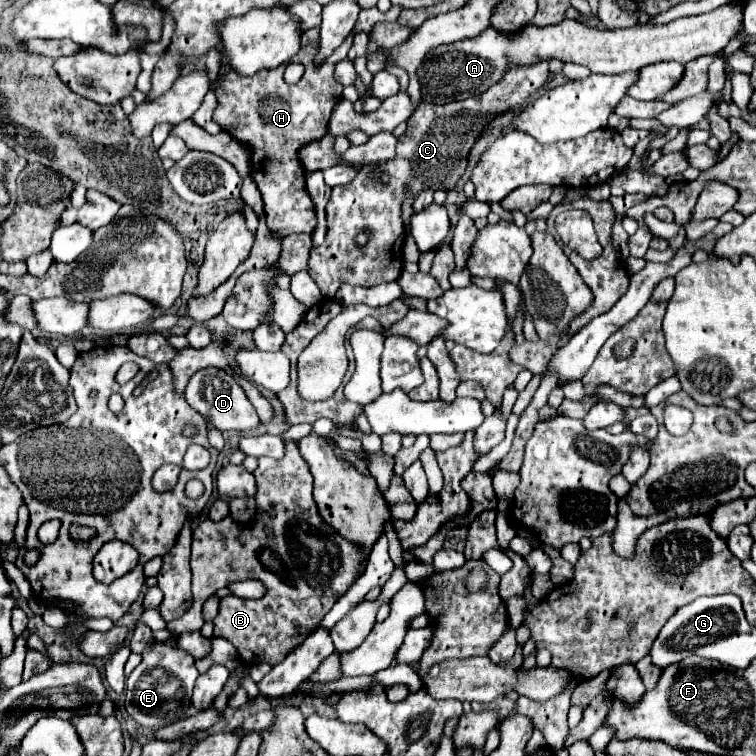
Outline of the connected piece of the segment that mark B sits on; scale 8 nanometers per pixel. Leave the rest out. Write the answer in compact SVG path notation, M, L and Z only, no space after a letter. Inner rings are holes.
M286 442L282 460L262 456L252 474L256 476L256 512L252 522L244 524L226 516L218 522L204 518L194 526L190 556L193 603L184 616L168 622L167 628L172 634L201 630L203 605L218 588L234 580L260 580L266 586L262 598L244 600L226 596L220 600L220 614L214 618L214 636L230 640L246 664L268 662L276 666L320 624L334 602L362 574L364 566L360 550L320 516L312 496L314 478L296 442ZM318 542L320 558L312 558L306 548Z

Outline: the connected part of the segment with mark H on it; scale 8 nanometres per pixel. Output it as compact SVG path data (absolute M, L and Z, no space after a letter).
M392 6L386 14L378 8L362 10L356 26L348 35L344 44L334 50L332 58L324 62L324 66L316 68L312 58L318 50L318 28L310 28L302 34L302 46L300 52L292 58L292 62L304 64L306 72L300 78L298 84L286 84L284 82L284 68L286 64L280 64L272 70L260 70L260 74L254 74L252 78L244 78L240 74L224 74L218 82L216 96L218 96L218 108L214 112L214 120L232 136L240 138L246 146L250 146L252 152L252 178L258 184L262 198L264 198L264 212L266 224L270 231L279 234L282 238L294 234L294 232L306 232L310 234L316 226L316 212L314 204L306 192L304 180L304 168L298 160L298 150L306 146L308 142L324 138L328 132L328 120L330 114L342 98L342 84L334 80L334 64L342 58L346 58L348 48L351 47L353 37L360 32L368 32L376 22L390 22L396 20L402 10Z

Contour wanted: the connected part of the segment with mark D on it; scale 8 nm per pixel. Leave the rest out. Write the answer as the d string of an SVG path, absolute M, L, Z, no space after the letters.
M204 368L196 372L186 388L186 402L218 430L254 430L260 424L258 414L248 402L244 390L236 384L232 374L220 368Z

